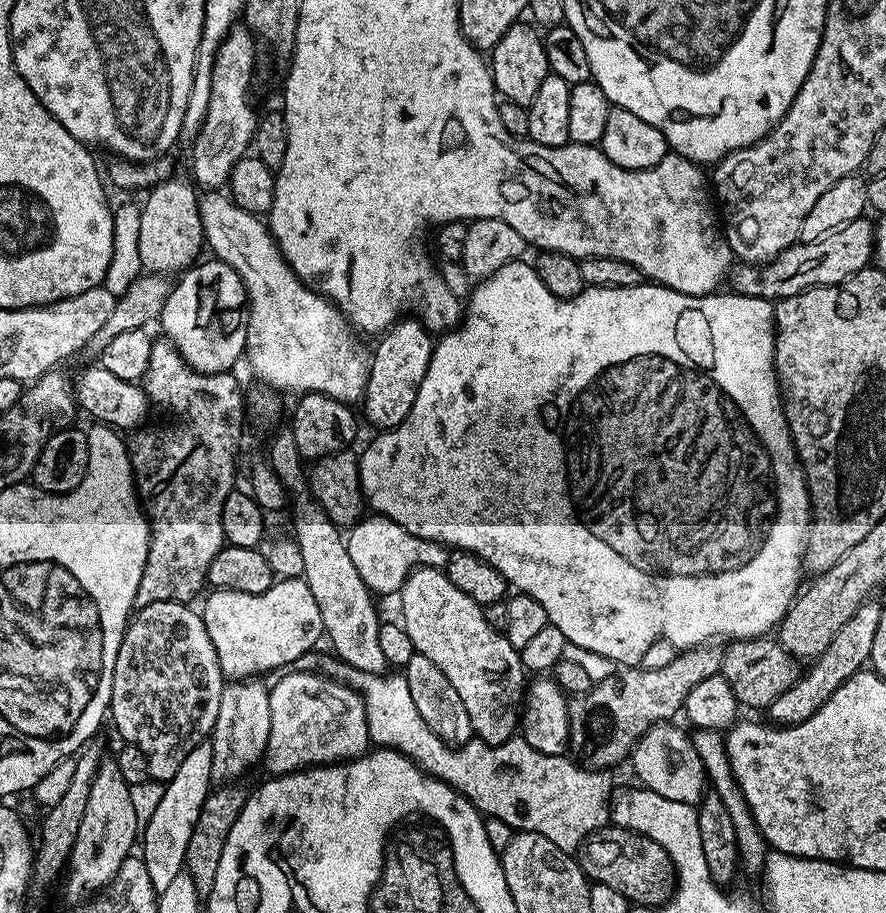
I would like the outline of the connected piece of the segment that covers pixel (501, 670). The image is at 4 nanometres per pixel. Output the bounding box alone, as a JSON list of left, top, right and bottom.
[399,568,526,744]

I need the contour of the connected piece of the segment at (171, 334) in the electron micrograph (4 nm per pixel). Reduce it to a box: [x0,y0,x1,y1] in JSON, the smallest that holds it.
[158,258,248,374]

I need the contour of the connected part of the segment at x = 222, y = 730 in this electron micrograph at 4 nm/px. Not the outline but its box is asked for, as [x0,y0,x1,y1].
[210,678,270,782]

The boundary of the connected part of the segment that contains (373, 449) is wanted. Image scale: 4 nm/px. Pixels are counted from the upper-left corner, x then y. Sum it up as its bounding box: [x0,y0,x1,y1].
[358,259,810,666]

